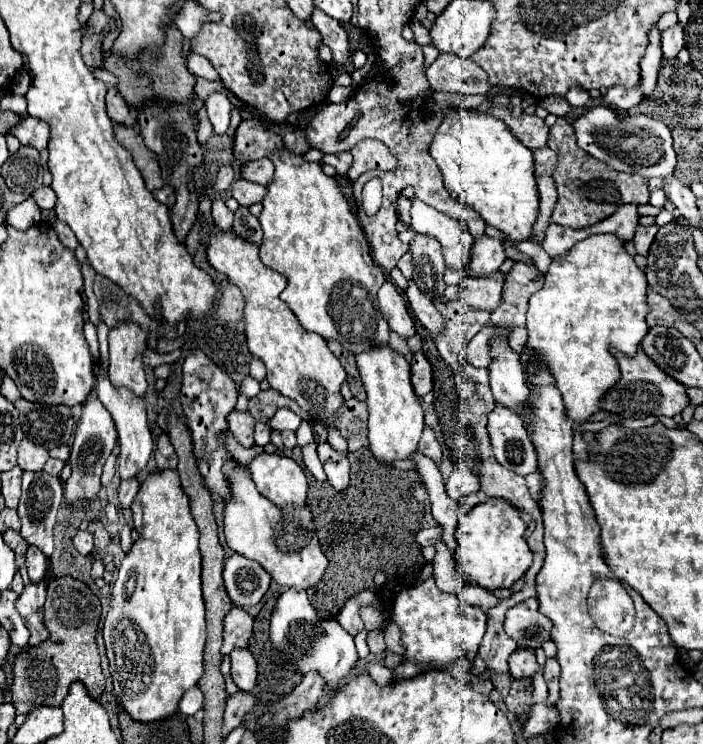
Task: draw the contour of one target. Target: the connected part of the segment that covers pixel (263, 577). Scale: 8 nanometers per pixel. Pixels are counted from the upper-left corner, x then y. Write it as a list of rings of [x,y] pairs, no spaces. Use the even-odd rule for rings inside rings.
[[[232,554],[224,564],[224,584],[230,600],[248,610],[262,600],[270,586],[270,574],[254,560]]]

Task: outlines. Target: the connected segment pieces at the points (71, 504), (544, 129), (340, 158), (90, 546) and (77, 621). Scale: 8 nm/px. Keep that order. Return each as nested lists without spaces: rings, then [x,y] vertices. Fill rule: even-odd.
[[[88,396],[88,400],[82,406],[82,418],[78,422],[72,452],[68,458],[68,464],[72,466],[72,476],[64,484],[64,500],[66,500],[68,508],[84,512],[86,506],[98,498],[98,492],[102,488],[102,484],[100,484],[102,466],[104,466],[106,458],[112,454],[116,442],[118,442],[118,432],[116,432],[110,412],[102,406],[102,402],[96,396]]]
[[[490,106],[486,108],[488,112],[492,112],[494,116],[498,116],[500,120],[504,120],[512,132],[530,148],[530,150],[536,150],[536,148],[544,148],[548,146],[548,126],[544,120],[540,120],[538,116],[530,116],[530,114],[522,114],[520,118],[512,118],[510,116],[510,108],[504,108],[504,106]]]
[[[342,152],[342,154],[324,154],[322,162],[334,166],[340,176],[348,178],[348,170],[350,170],[350,166],[352,166],[352,154],[350,154],[350,152]]]
[[[84,530],[84,532],[76,532],[74,536],[72,536],[72,548],[74,550],[78,550],[82,556],[88,556],[88,554],[92,554],[92,550],[94,550],[94,536],[88,532],[88,530]]]
[[[60,576],[48,580],[48,596],[44,604],[44,624],[48,640],[38,646],[22,648],[12,664],[14,680],[10,686],[12,704],[16,714],[28,714],[36,706],[60,706],[68,686],[80,680],[90,696],[98,698],[104,690],[104,674],[100,670],[100,654],[96,650],[96,630],[100,622],[100,600],[80,580],[72,576]]]

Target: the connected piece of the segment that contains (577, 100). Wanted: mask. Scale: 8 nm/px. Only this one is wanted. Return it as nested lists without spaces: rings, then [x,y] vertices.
[[[578,87],[571,88],[565,98],[574,107],[583,107],[592,102],[589,92]]]

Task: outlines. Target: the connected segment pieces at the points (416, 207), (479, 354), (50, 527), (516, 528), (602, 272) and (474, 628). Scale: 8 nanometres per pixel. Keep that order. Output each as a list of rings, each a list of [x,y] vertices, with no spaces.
[[[416,196],[410,202],[412,202],[410,208],[412,228],[420,234],[434,236],[442,244],[442,254],[448,266],[460,272],[468,270],[470,250],[474,244],[474,238],[470,236],[468,228],[456,218],[448,216],[446,212],[440,212],[434,206],[424,204]]]
[[[484,326],[468,344],[466,352],[464,352],[464,360],[472,366],[488,366],[492,364],[492,356],[490,356],[490,342],[500,336],[502,340],[510,340],[510,332],[506,328],[498,328],[498,326]]]
[[[24,472],[24,482],[22,482],[22,498],[18,506],[18,516],[22,520],[20,534],[28,544],[38,546],[48,558],[52,556],[54,550],[54,524],[56,524],[56,512],[62,502],[62,484],[58,476],[46,474],[46,472]]]
[[[490,498],[488,502],[470,508],[470,512],[458,522],[458,548],[454,554],[456,566],[482,588],[512,588],[512,584],[520,580],[532,564],[532,552],[526,544],[524,532],[526,524],[518,510],[502,498]]]
[[[596,234],[596,236],[590,236],[582,242],[578,242],[568,254],[560,256],[560,258],[554,258],[548,272],[546,272],[546,282],[544,282],[544,288],[534,292],[530,296],[530,308],[528,308],[528,314],[526,314],[526,328],[528,328],[528,348],[534,350],[534,356],[526,362],[524,366],[524,372],[526,372],[526,378],[532,378],[538,370],[546,368],[550,370],[550,374],[554,376],[554,384],[556,388],[560,390],[562,394],[562,400],[564,400],[564,406],[566,406],[566,416],[570,418],[572,424],[576,426],[586,426],[590,424],[590,416],[598,414],[604,406],[604,398],[606,398],[606,392],[610,392],[618,382],[620,382],[620,368],[618,368],[618,362],[612,354],[612,350],[616,352],[624,352],[626,356],[634,356],[638,352],[638,346],[640,346],[640,340],[642,336],[648,332],[648,326],[646,326],[646,314],[648,314],[648,304],[646,304],[646,290],[648,290],[648,282],[646,282],[646,276],[644,272],[636,266],[634,258],[626,254],[624,250],[624,244],[616,238],[616,236],[610,236],[610,234]]]
[[[432,576],[416,588],[410,588],[410,592],[398,594],[389,614],[402,634],[400,640],[404,646],[404,660],[416,662],[428,670],[452,666],[462,656],[474,660],[486,632],[486,614],[482,614],[478,606],[466,606],[460,596],[438,592]]]

